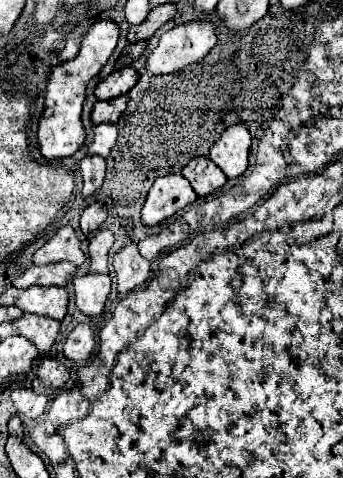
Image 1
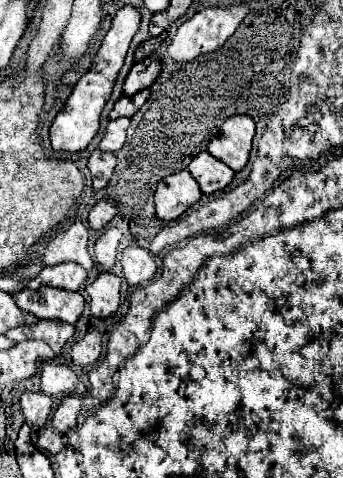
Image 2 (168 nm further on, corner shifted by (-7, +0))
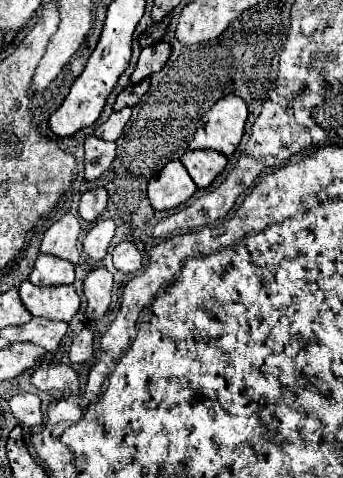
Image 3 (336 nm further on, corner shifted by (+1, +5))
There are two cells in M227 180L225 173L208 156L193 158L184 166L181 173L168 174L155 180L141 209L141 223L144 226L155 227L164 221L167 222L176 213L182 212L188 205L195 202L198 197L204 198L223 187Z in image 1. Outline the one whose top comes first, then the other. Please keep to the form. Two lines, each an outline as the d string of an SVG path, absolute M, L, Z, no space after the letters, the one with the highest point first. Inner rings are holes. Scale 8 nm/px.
M208 156L193 158L181 171L199 198L209 196L227 183L225 173Z
M172 173L168 174L168 176L157 178L148 193L140 214L141 223L149 227L159 226L164 221L171 220L176 213L182 212L183 209L198 199L189 180L180 173Z

